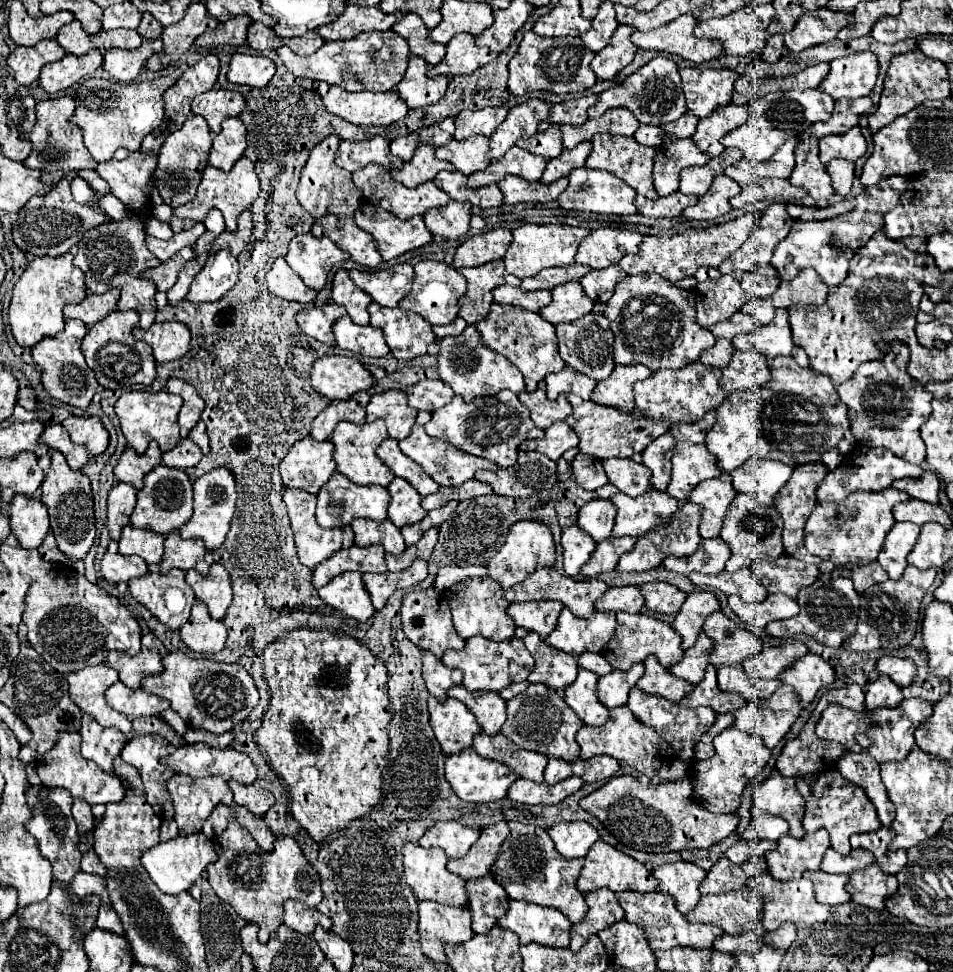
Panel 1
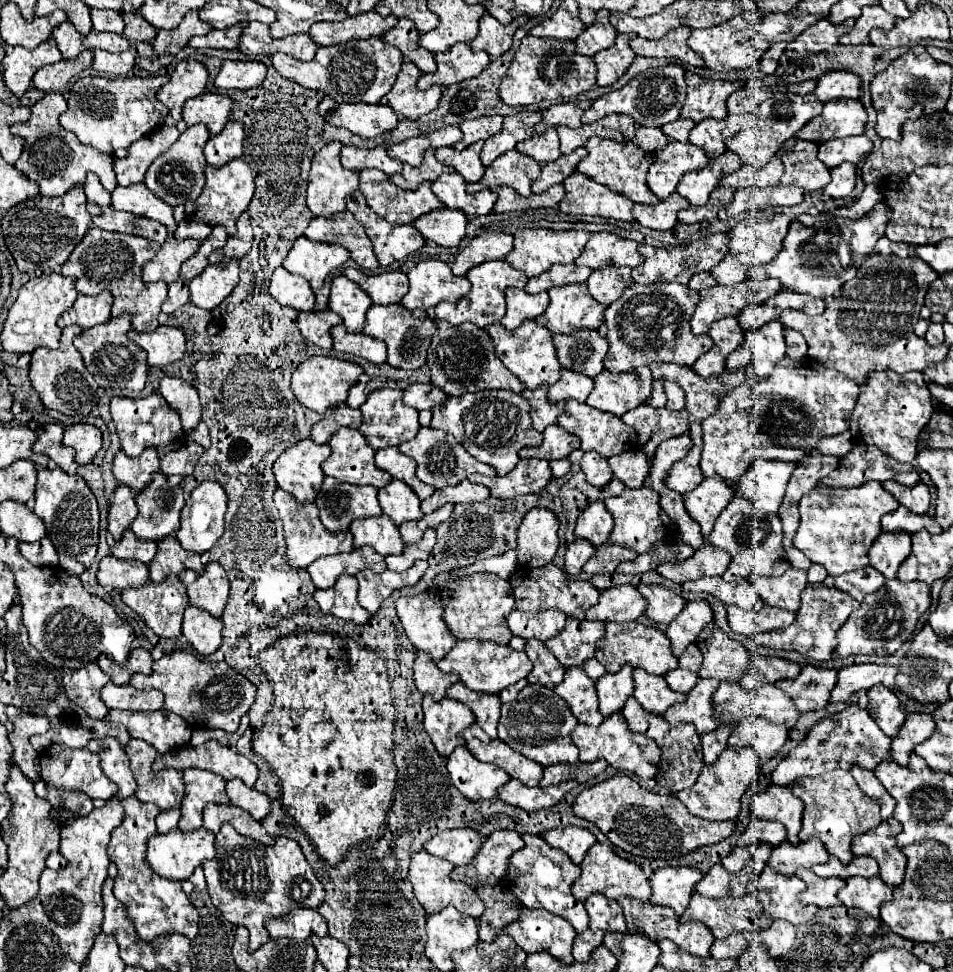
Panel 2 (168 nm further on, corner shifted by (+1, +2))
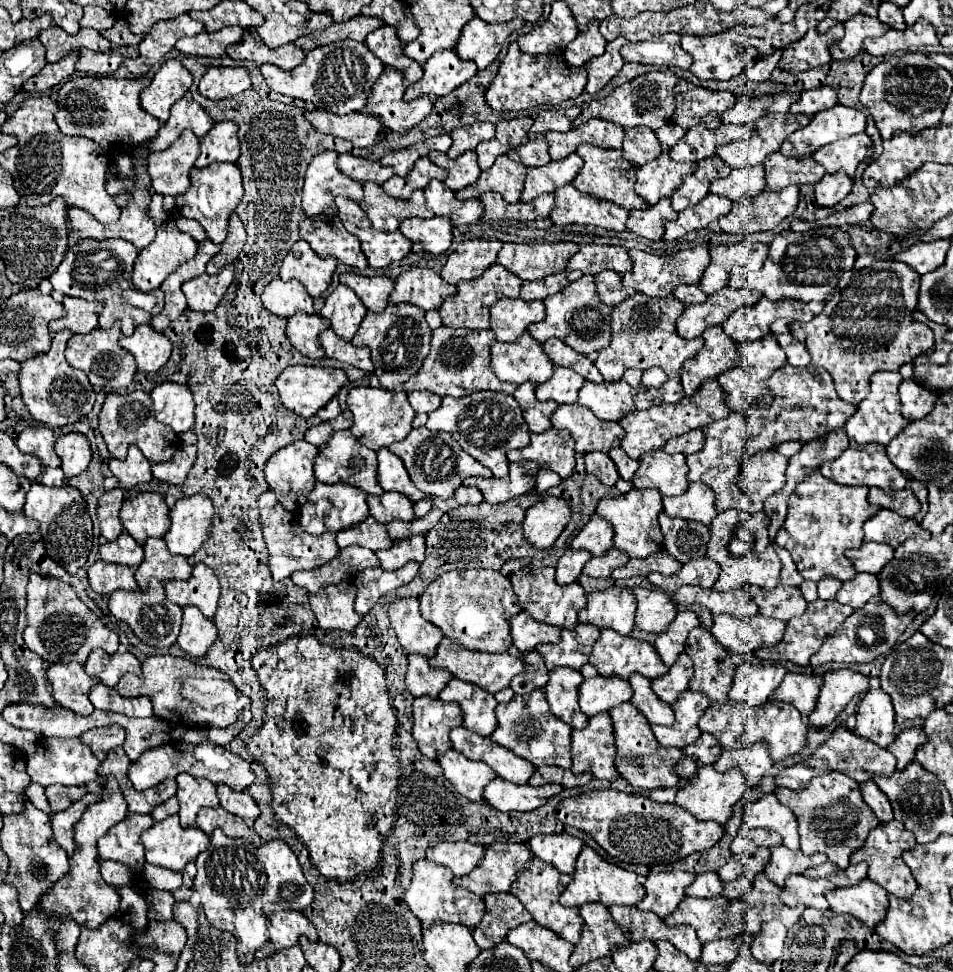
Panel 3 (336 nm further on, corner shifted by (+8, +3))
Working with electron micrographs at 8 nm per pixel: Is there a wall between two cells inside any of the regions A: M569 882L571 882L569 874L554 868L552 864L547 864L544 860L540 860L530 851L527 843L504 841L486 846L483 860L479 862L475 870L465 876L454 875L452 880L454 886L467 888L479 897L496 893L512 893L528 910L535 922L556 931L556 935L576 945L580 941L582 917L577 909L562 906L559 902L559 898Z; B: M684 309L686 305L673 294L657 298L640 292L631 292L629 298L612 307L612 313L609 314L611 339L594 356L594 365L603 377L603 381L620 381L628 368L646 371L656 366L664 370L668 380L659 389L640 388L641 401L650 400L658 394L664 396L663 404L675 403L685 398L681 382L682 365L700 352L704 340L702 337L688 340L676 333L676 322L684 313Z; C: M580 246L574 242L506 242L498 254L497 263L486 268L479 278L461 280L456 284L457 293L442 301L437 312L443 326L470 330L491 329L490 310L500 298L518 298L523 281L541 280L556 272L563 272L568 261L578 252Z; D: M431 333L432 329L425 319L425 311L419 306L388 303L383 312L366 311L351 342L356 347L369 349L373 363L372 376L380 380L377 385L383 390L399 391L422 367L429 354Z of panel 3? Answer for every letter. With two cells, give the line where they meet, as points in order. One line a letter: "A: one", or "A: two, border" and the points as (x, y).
A: two, border (534, 854), (515, 876), (509, 891)
B: one
C: two, border (497, 263), (509, 269), (522, 281)
D: one

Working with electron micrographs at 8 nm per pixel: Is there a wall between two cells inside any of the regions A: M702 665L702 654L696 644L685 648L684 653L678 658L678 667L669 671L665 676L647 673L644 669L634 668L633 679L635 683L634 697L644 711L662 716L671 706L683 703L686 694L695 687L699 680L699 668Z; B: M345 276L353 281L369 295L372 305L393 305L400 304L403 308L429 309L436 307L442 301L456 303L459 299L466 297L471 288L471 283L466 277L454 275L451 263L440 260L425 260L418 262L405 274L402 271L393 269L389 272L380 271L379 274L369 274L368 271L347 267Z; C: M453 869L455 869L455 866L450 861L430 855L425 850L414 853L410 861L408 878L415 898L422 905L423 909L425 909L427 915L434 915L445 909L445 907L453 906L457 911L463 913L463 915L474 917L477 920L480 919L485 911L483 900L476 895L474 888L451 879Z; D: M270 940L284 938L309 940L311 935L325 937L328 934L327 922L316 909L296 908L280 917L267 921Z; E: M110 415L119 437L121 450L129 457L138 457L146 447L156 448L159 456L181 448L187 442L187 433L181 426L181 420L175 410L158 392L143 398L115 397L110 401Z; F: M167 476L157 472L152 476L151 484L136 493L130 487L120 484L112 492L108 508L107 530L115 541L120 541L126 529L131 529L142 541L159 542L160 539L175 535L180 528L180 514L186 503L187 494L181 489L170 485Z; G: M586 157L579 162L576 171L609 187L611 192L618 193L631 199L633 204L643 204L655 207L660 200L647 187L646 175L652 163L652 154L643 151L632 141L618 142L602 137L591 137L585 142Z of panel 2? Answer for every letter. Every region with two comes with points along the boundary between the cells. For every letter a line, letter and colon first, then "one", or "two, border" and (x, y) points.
A: two, border (664, 676), (665, 682), (673, 690), (685, 694)
B: two, border (407, 274), (408, 289), (400, 299), (400, 303)
C: one
D: one
E: one
F: two, border (135, 493), (133, 498), (137, 507), (137, 513), (130, 528)
G: one

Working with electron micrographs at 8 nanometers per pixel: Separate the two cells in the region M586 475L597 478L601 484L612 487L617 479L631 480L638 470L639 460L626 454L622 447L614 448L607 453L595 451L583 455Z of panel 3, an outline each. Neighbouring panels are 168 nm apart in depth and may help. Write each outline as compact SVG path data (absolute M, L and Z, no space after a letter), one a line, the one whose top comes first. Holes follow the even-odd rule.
M622 447L614 448L607 453L611 460L614 461L619 477L626 481L632 481L634 473L638 470L639 460L630 458Z
M595 451L584 454L583 458L586 465L586 475L592 475L601 484L612 487L619 478L616 465L610 456L608 456L608 453Z

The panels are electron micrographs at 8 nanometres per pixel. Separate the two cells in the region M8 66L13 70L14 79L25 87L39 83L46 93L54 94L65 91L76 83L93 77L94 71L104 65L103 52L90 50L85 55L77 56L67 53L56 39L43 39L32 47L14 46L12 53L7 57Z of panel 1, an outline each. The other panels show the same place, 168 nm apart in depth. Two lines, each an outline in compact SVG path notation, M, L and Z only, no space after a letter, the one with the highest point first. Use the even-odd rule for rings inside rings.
M43 39L32 47L14 46L7 57L8 66L13 70L14 79L25 87L38 83L41 69L48 63L60 61L66 54L56 39Z
M90 50L81 56L67 53L60 61L44 65L38 83L46 93L57 94L93 77L94 71L103 65L103 52L99 50Z

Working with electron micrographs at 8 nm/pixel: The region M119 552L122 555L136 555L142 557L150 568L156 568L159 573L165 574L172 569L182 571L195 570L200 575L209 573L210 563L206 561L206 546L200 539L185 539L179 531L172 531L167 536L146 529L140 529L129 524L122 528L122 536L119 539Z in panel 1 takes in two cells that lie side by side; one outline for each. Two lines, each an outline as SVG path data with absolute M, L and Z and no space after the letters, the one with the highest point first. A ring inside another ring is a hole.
M129 524L122 528L119 539L119 552L122 555L142 557L150 568L156 568L162 562L166 536L161 533L147 531Z
M179 531L168 534L164 543L162 562L157 565L159 573L165 574L172 569L195 570L200 575L209 573L210 563L206 561L206 546L200 539L185 539Z

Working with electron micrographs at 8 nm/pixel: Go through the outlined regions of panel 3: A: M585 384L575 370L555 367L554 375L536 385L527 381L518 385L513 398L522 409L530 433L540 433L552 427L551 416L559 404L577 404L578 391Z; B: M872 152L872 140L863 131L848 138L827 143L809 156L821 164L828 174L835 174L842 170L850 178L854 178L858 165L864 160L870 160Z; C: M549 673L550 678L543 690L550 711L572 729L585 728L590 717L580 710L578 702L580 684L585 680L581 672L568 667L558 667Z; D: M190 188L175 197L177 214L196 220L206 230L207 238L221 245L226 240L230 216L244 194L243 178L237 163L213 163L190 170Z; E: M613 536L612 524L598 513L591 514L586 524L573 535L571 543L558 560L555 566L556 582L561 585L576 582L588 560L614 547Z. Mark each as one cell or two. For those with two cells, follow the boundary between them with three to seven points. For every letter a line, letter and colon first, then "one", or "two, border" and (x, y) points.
A: two, border (537, 385), (534, 394), (540, 401), (551, 399), (558, 404)
B: one
C: one
D: one
E: two, border (568, 546), (576, 549), (587, 549), (593, 556)

